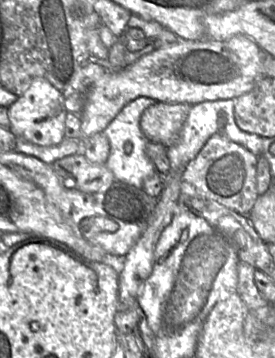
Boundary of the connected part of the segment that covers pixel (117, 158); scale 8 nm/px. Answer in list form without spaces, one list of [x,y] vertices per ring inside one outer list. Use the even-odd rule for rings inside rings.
[[[138,97],[129,102],[103,130],[109,140],[110,150],[106,167],[113,173],[115,181],[120,181],[142,189],[146,178],[157,171],[152,160],[146,154],[148,140],[140,129],[143,112],[157,101],[148,97]]]

